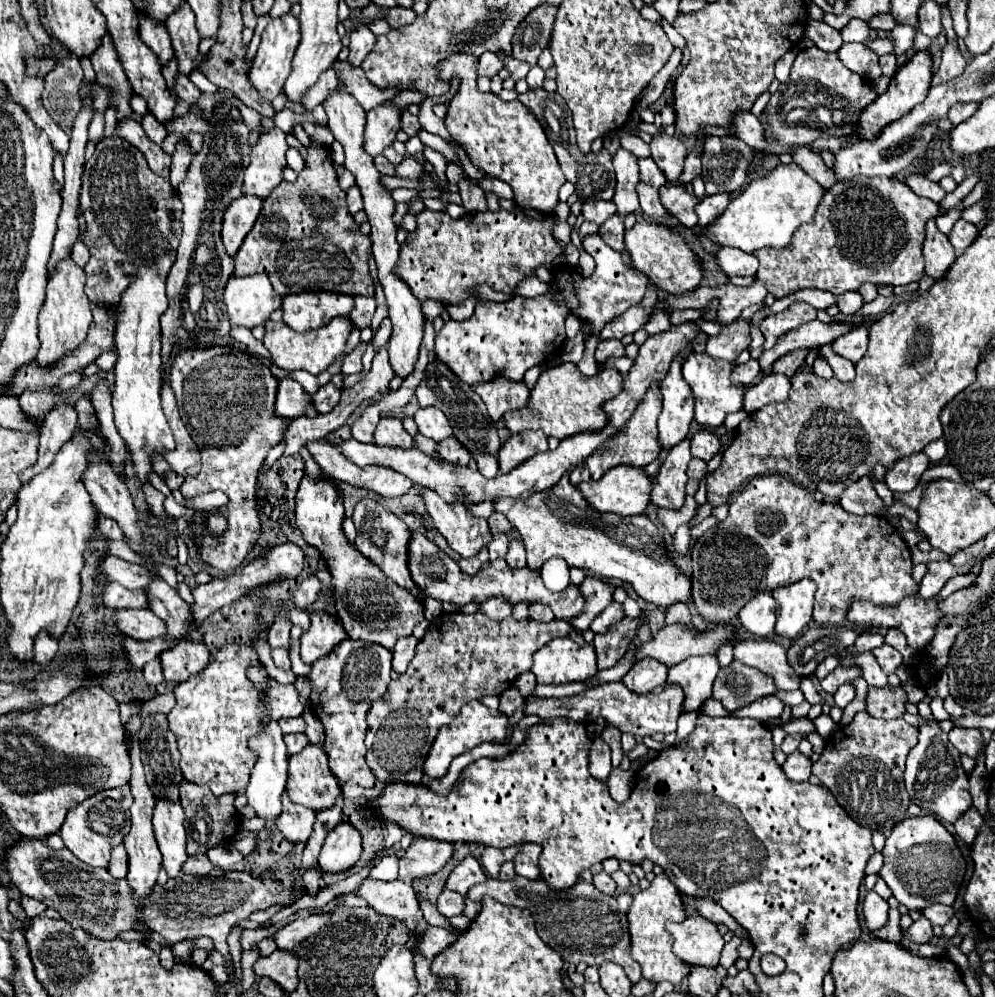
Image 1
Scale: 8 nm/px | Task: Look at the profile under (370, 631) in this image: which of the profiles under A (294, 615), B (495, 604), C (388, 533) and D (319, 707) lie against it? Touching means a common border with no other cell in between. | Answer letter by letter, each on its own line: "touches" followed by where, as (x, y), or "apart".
A: apart
B: apart
C: touches (385, 574)
D: touches (370, 641)

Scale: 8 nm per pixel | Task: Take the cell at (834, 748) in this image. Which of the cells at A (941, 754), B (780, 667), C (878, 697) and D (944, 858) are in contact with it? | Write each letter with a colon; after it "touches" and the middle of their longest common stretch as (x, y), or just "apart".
A: touches (904, 766)
B: apart
C: touches (881, 718)
D: touches (896, 824)

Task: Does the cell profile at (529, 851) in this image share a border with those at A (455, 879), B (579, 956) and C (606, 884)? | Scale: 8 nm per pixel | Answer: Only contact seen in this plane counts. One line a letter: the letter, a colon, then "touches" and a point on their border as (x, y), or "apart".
A: apart
B: touches (526, 877)
C: apart

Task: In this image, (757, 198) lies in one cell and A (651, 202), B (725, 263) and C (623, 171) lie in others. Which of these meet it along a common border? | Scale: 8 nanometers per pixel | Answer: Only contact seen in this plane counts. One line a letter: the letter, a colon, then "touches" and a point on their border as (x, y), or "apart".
A: apart
B: touches (738, 248)
C: apart

